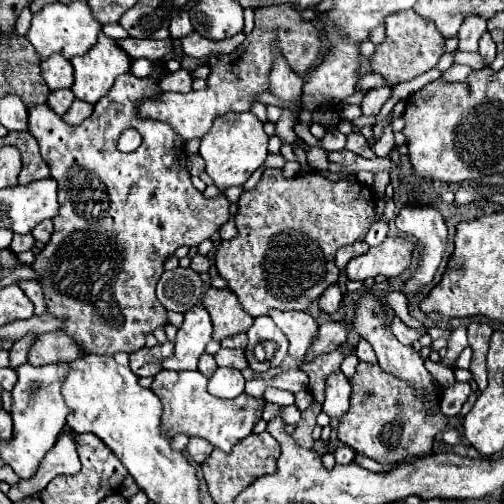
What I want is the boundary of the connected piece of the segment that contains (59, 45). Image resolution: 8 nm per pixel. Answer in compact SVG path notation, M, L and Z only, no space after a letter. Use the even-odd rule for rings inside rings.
M61 2L45 4L31 20L31 28L27 30L27 40L35 46L41 60L47 60L51 54L63 54L67 60L73 56L85 54L97 40L101 24L91 16L87 4L69 4L63 6Z

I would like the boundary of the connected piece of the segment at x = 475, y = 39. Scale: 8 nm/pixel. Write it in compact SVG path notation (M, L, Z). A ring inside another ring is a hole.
M467 16L459 28L459 48L461 52L479 52L479 40L487 32L487 22L479 16Z

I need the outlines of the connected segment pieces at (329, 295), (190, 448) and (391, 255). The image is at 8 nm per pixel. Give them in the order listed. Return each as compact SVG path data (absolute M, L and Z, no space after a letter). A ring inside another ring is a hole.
M331 284L331 286L321 294L321 298L319 298L319 308L321 308L323 312L327 312L327 314L333 314L333 312L337 312L341 300L343 300L343 292L339 290L339 284Z
M189 438L189 444L187 444L187 454L191 456L193 462L201 464L209 458L209 454L213 452L213 446L207 442L207 440L201 440L201 438Z
M385 238L383 244L369 248L367 254L355 256L347 264L349 280L367 280L375 276L399 276L411 262L413 244L403 238Z

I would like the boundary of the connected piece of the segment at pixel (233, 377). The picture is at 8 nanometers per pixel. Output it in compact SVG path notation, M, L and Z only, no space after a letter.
M217 368L209 380L209 394L217 398L237 398L245 390L245 378L235 368Z

